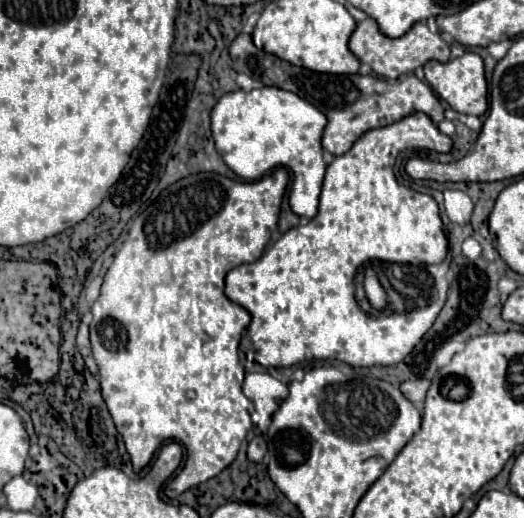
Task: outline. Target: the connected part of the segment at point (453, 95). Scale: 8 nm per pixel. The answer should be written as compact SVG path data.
M466 52L460 58L454 58L446 64L438 60L430 60L424 64L426 82L436 90L436 94L446 100L460 114L476 114L482 116L488 110L488 84L484 76L484 62L478 54Z

